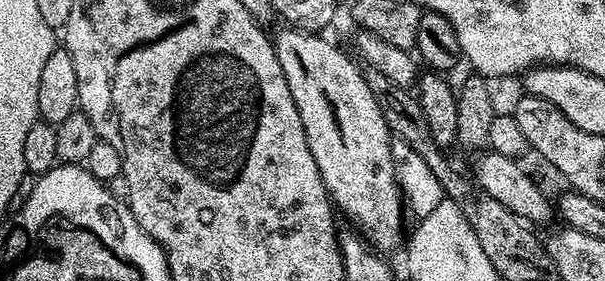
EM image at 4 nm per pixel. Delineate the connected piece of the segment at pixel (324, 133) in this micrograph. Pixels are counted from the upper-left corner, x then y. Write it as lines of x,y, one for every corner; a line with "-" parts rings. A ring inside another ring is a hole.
283,29
273,39
277,61
281,61
281,73
285,73
285,81
289,81
289,93
293,93
293,105
297,105
297,113
301,113
301,125
309,141
309,153
313,153
313,161
317,161
321,181
325,181
325,189
332,204
338,210
339,207
343,210
349,222
356,223
351,225
357,228
358,234
376,252
388,253
405,239
405,200
395,176
395,163
391,159
393,136
385,125
385,117
381,117
381,109
373,93
369,93
369,85
365,85
362,70
358,66
355,68
356,60
351,60
341,48
334,47
323,38
327,37
319,33

